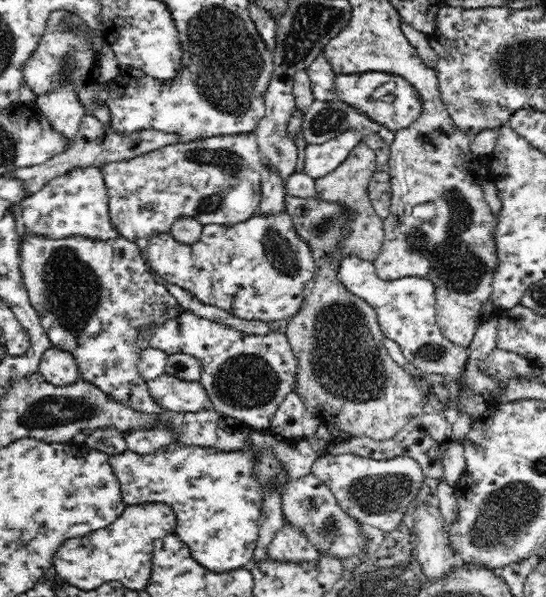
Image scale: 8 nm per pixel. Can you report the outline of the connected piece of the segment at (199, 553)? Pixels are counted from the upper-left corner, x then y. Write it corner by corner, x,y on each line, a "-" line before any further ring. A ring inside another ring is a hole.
256,430
252,432
252,448
240,450
240,452
218,451
215,448
186,445
180,442
162,445
154,449
152,453
136,453
132,449
109,456
109,463
113,472
120,482
121,496
125,506
135,507
136,505
148,503
160,503
172,508
177,521
175,533
191,550
191,555
200,564
216,572
224,572
228,569
248,567
254,560
256,546
259,543
259,520
262,513
264,501
264,489
257,483
252,474
253,454
257,447
273,447
274,453
286,463
290,470
289,482
303,478
312,473
313,461
321,453
326,451
330,444
328,440
316,438
313,440
300,440
290,445
289,442
277,437
267,430

